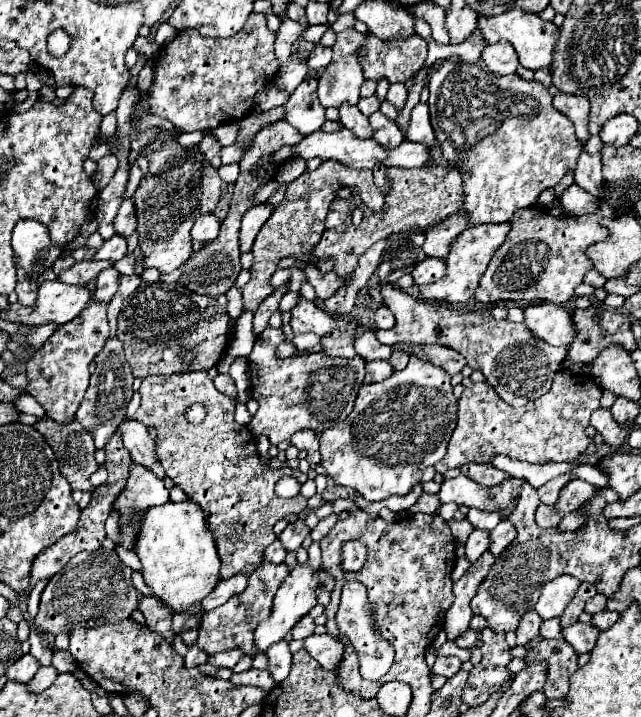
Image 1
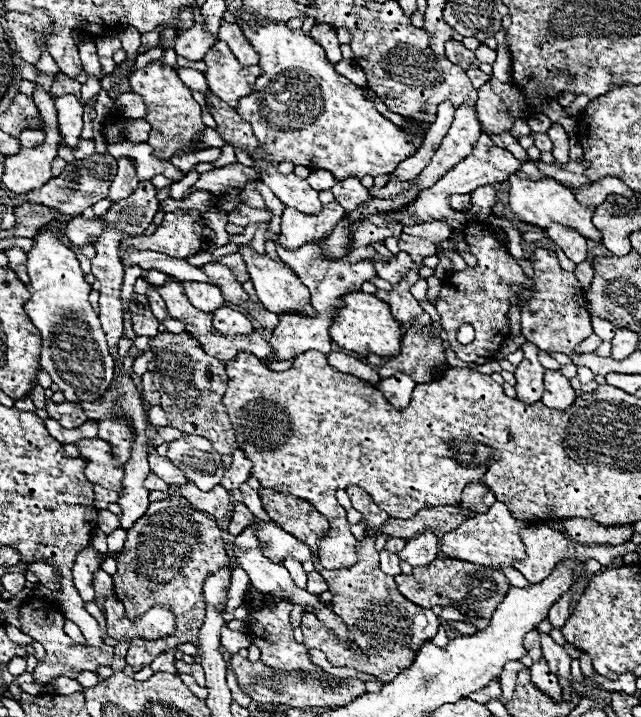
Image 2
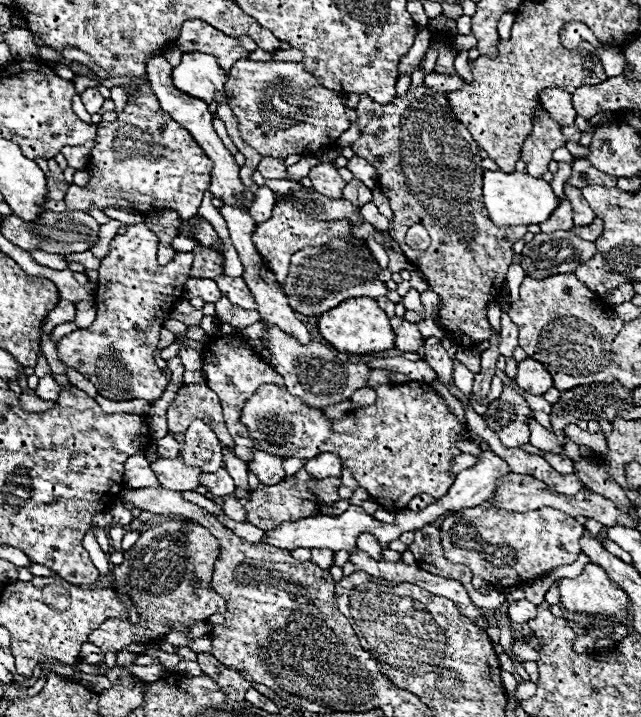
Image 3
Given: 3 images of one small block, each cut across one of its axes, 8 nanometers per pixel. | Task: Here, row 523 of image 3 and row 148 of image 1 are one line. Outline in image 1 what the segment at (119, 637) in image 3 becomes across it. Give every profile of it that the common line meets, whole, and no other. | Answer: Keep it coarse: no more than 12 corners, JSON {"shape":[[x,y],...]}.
{"shape":[[176,142],[134,194],[144,266],[192,254],[192,222],[222,194],[218,172]]}

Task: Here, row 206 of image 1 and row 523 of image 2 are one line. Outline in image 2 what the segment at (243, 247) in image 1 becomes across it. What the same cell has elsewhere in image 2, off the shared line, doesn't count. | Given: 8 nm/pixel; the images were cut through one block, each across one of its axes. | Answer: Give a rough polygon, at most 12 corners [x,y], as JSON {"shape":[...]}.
{"shape":[[254,518],[262,554],[274,564],[298,562],[312,552],[274,522]]}

